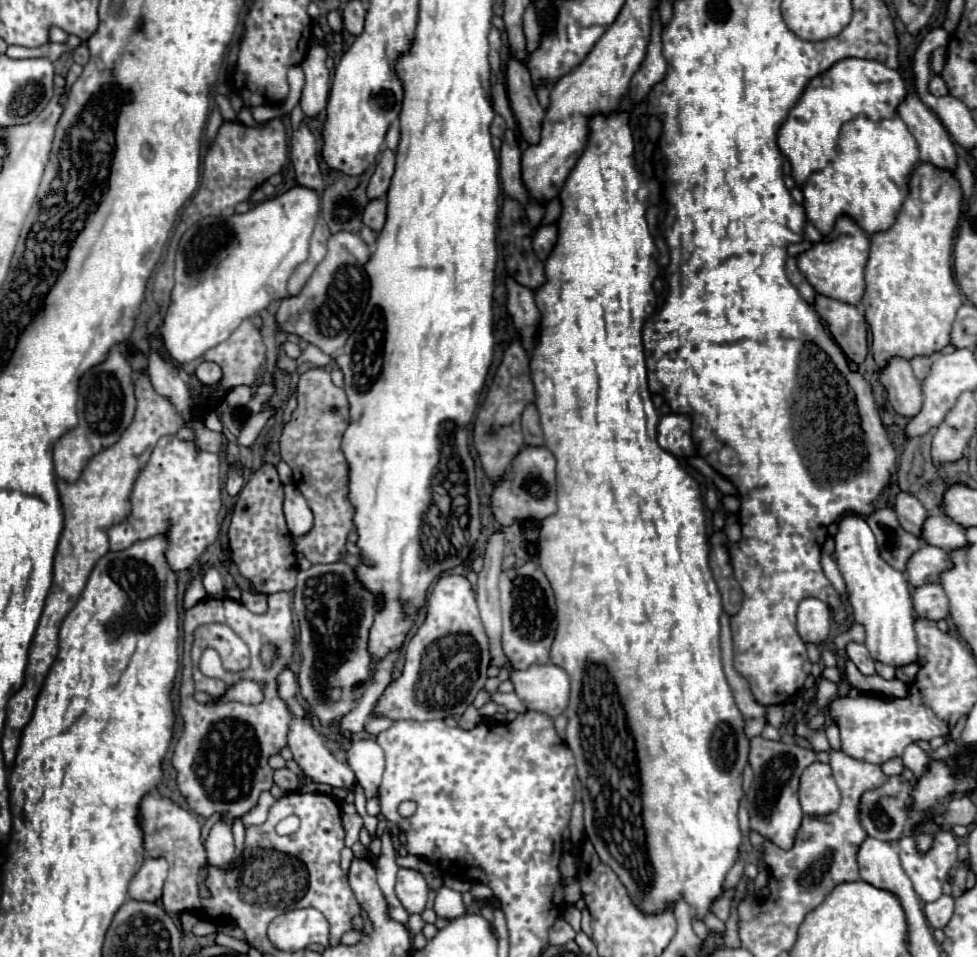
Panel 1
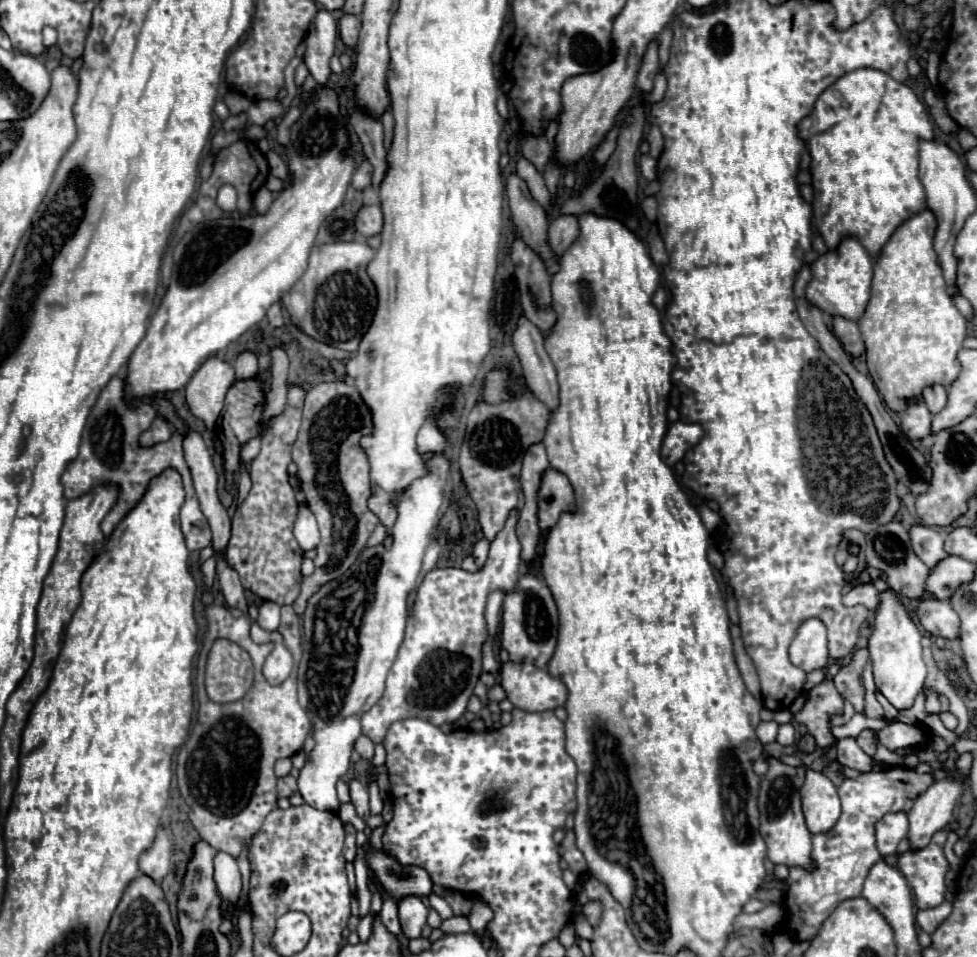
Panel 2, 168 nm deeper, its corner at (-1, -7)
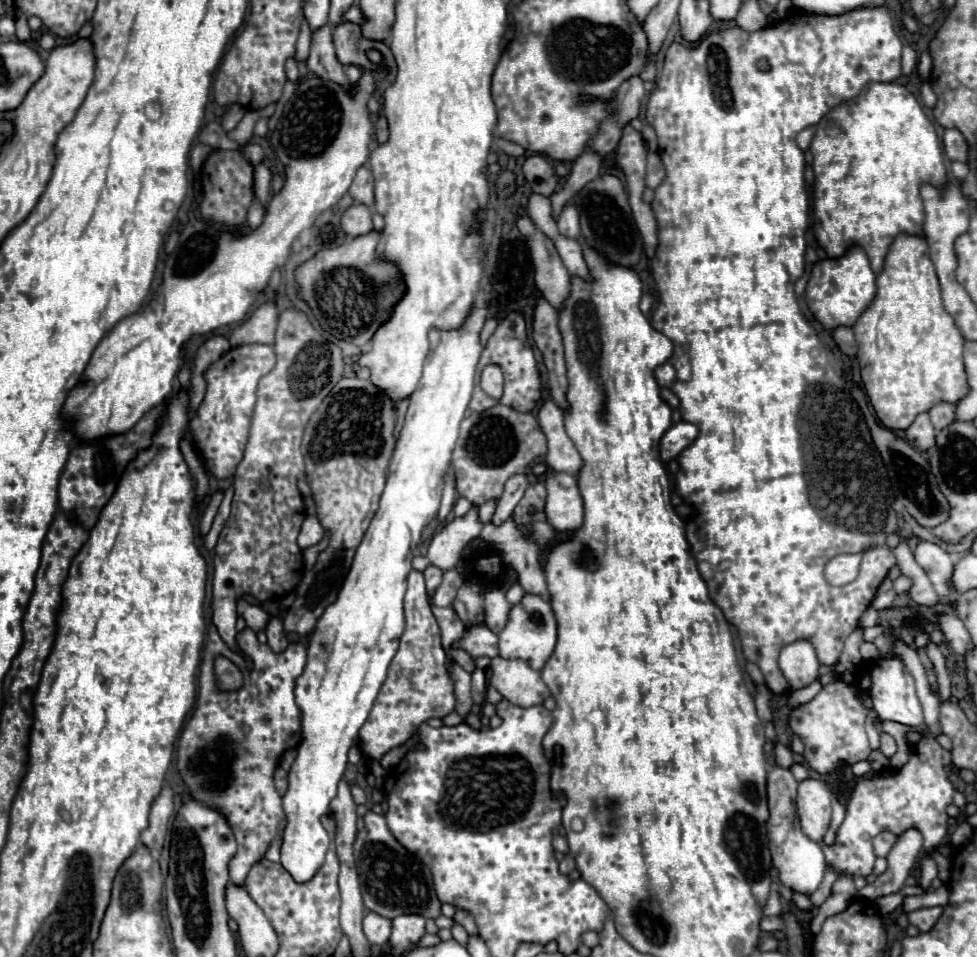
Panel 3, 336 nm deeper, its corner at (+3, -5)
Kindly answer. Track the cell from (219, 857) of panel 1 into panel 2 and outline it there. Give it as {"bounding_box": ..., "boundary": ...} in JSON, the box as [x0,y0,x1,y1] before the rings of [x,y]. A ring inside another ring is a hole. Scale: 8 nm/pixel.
{"bounding_box":[215,852,243,912],"boundary":[[[219,852],[215,856],[215,882],[217,882],[221,898],[227,904],[233,904],[235,912],[239,912],[239,896],[243,890],[241,872],[239,872],[237,860],[225,852]]]}

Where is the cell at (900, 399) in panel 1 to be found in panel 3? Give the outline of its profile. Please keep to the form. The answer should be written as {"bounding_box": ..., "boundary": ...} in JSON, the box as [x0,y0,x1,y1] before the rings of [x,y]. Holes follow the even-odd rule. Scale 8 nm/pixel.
{"bounding_box":[905,412,935,450],"boundary":[[[923,412],[915,418],[915,422],[905,430],[905,440],[919,448],[919,450],[929,450],[935,446],[935,428],[931,426],[931,420],[929,420],[929,414]]]}

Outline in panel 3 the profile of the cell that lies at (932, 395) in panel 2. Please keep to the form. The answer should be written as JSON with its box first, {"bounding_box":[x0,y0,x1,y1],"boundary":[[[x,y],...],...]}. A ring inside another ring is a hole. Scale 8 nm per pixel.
{"bounding_box":[929,402,955,430],"boundary":[[[939,402],[939,404],[935,404],[935,408],[929,410],[929,416],[931,416],[931,422],[933,422],[935,430],[941,430],[941,428],[945,428],[947,424],[951,424],[955,420],[953,404]]]}

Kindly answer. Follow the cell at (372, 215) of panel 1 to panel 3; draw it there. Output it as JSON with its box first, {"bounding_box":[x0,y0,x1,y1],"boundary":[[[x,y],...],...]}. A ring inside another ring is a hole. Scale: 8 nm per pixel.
{"bounding_box":[341,204,373,238],"boundary":[[[353,204],[345,210],[343,218],[341,218],[341,228],[345,230],[345,234],[349,238],[355,238],[355,236],[363,236],[367,232],[373,230],[373,220],[371,220],[373,212],[369,206],[365,204]]]}

